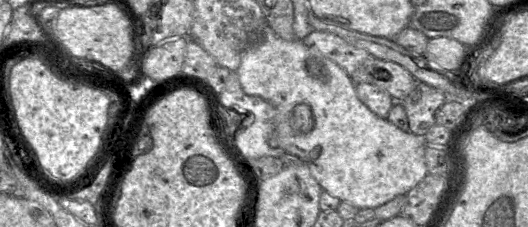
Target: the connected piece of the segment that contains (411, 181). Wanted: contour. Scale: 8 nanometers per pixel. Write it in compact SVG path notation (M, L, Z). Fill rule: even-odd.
M267 26L262 39L243 52L236 74L245 94L258 96L275 108L275 139L278 145L285 153L297 156L306 163L321 189L340 201L359 210L375 209L408 193L428 174L424 138L410 131L404 132L386 118L374 114L359 100L349 74L301 40L286 41ZM300 103L308 104L314 116L314 125L306 134L295 134L290 126L290 113Z

